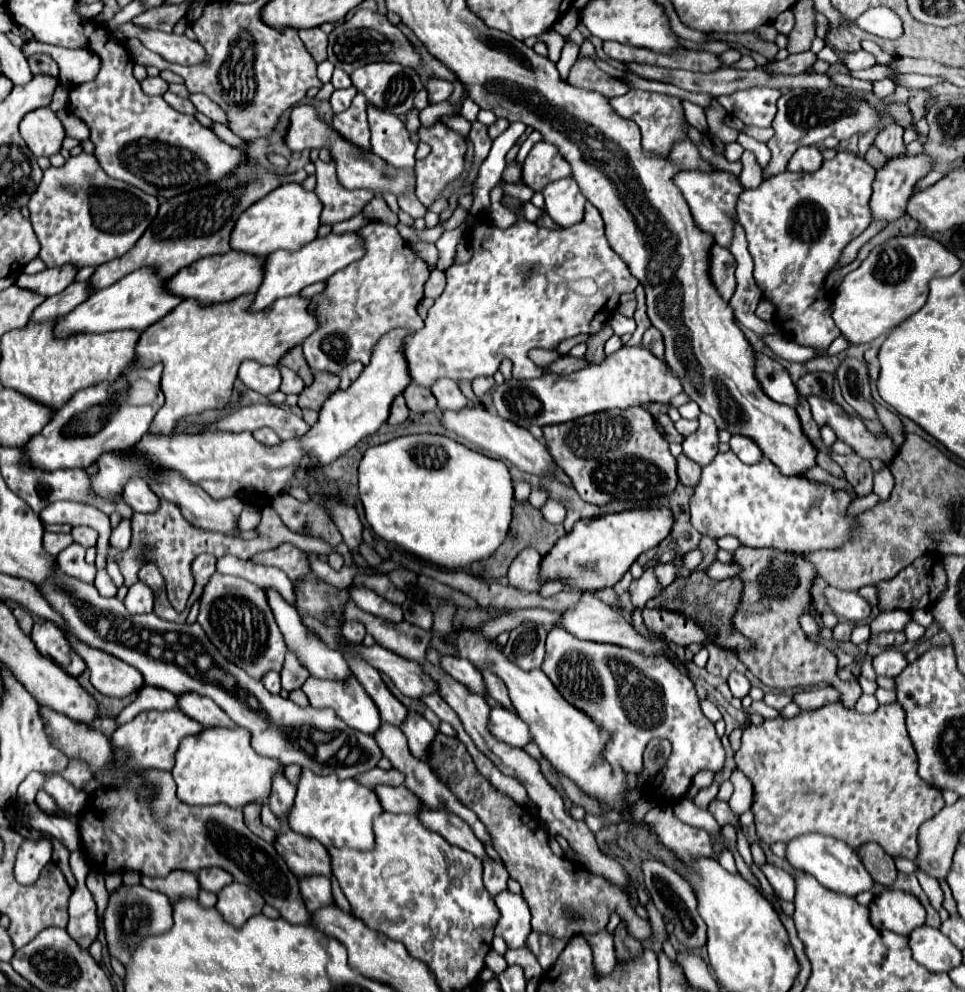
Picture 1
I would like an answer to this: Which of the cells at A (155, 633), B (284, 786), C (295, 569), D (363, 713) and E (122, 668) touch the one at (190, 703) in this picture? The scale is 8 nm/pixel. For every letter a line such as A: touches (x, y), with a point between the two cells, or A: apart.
A: touches (213, 702)
B: apart
C: apart
D: apart
E: apart

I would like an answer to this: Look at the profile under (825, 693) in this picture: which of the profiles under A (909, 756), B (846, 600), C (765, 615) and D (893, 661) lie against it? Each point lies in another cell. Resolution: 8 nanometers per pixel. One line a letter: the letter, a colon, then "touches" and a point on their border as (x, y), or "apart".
A: touches (820, 706)
B: apart
C: touches (821, 684)
D: apart

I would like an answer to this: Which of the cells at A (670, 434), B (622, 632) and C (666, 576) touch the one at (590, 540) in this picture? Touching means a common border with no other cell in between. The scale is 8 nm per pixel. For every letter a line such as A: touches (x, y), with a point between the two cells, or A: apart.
A: apart
B: touches (588, 589)
C: apart

